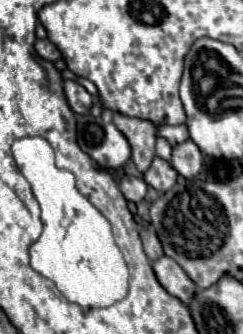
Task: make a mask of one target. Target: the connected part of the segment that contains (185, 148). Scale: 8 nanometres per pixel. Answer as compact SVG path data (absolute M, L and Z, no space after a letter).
M191 139L173 145L171 163L177 169L177 173L183 175L185 179L193 179L195 175L199 175L203 171L201 151L199 151L199 147Z

